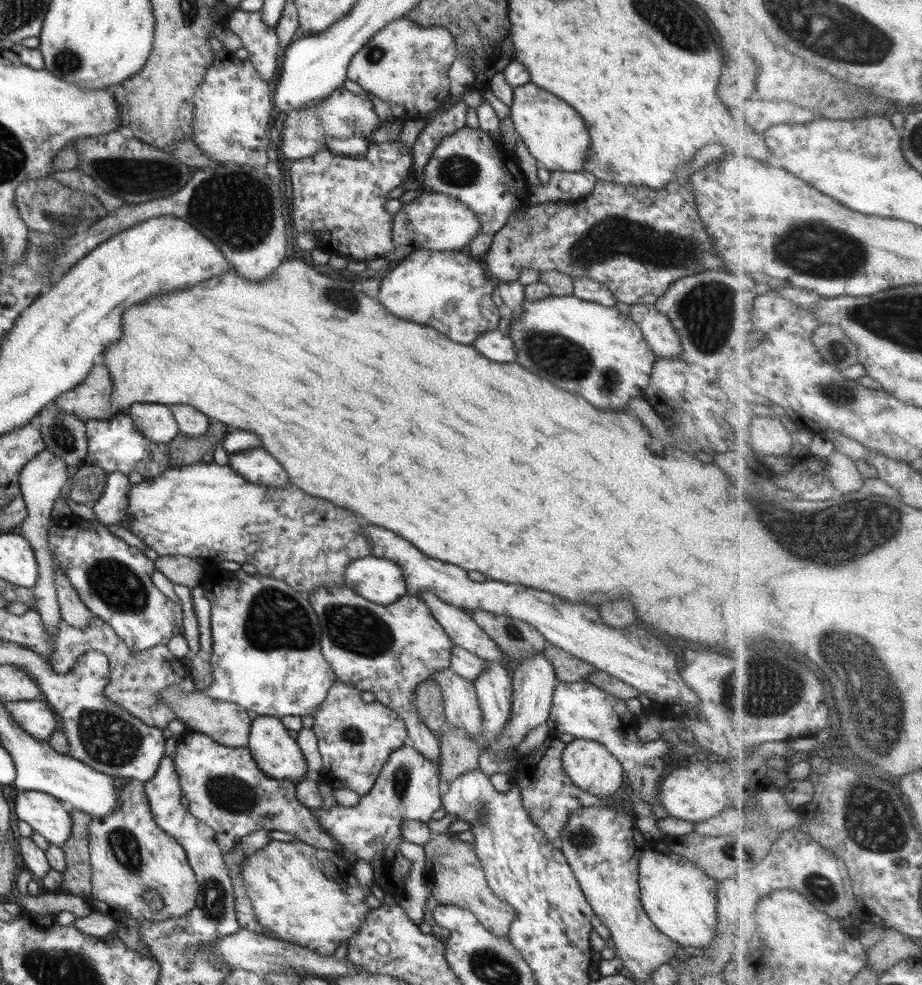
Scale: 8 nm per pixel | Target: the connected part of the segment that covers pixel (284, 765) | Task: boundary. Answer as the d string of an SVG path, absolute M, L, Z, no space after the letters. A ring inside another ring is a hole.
M259 715L258 718L252 720L247 750L260 770L270 778L298 783L308 771L308 764L302 750L279 717Z

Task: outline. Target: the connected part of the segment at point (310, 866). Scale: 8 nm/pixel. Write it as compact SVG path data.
M272 839L266 846L252 853L246 863L237 865L240 866L244 888L256 914L256 922L264 930L276 934L277 939L309 948L321 956L329 956L334 955L342 941L348 940L358 931L358 927L362 925L364 917L370 911L366 904L366 897L369 894L364 892L351 876L343 874L343 871L354 870L354 866L346 861L340 852L316 848L300 840L283 842Z

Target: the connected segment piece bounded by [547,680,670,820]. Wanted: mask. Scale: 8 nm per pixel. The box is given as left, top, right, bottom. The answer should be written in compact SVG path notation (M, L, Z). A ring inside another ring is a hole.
M585 680L560 681L553 695L549 716L547 725L550 728L562 734L571 734L575 739L595 741L604 746L623 766L625 787L652 808L657 820L669 816L664 805L660 803L660 782L668 768L670 743L661 739L640 741L636 733L640 718L628 710L626 701L607 694Z

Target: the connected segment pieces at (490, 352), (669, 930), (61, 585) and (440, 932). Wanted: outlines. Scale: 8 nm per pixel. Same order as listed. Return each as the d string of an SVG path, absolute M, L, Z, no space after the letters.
M492 330L482 334L472 346L484 357L497 363L516 363L514 341L500 330Z
M646 846L640 851L638 886L640 903L654 926L680 946L708 948L716 936L719 881L683 856L667 856Z
M54 564L54 570L54 584L61 618L74 627L84 627L90 624L90 619L94 617L93 612L80 600L78 591L66 577L64 569Z
M436 834L430 842L424 844L426 860L424 860L424 879L430 889L430 898L424 908L423 922L428 922L432 928L432 934L441 941L448 938L449 933L446 928L439 926L432 920L432 912L435 906L448 905L458 906L464 910L470 910L486 930L496 934L496 936L506 937L516 918L516 909L506 901L498 898L492 889L488 887L482 861L478 859L474 847L465 841L458 839L454 834Z

